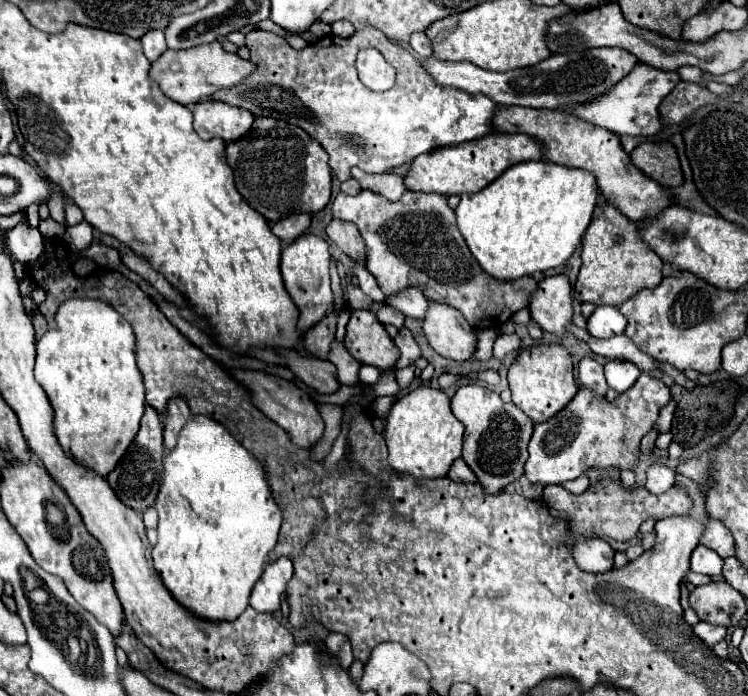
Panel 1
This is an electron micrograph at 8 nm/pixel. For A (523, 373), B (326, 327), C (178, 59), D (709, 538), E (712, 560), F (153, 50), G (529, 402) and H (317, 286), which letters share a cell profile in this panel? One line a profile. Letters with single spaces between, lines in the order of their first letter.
A G
B
C
D
E
F
H

